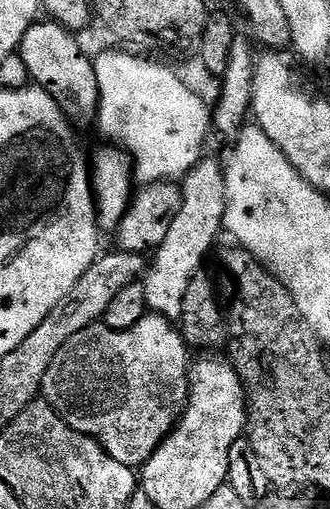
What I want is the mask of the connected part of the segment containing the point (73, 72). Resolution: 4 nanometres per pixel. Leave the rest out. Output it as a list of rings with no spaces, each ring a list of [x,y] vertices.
[[[48,19],[35,22],[21,40],[18,56],[24,60],[31,82],[52,95],[73,120],[90,120],[97,114],[99,80],[93,60],[82,55],[75,34]]]

